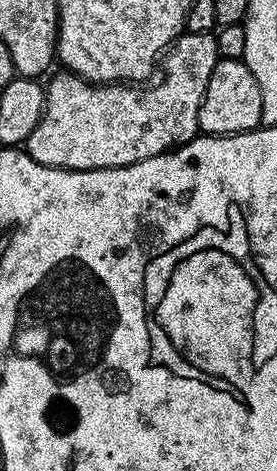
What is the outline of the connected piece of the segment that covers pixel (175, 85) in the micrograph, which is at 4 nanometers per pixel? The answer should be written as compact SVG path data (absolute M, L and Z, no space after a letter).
M182 33L164 54L165 74L158 85L99 85L85 81L68 71L61 71L58 77L50 76L49 83L44 86L45 109L42 111L42 117L23 144L29 157L40 165L49 165L53 169L114 169L151 159L160 153L168 153L178 145L186 145L198 136L199 107L203 103L211 71L215 71L219 60L215 38L213 33Z

